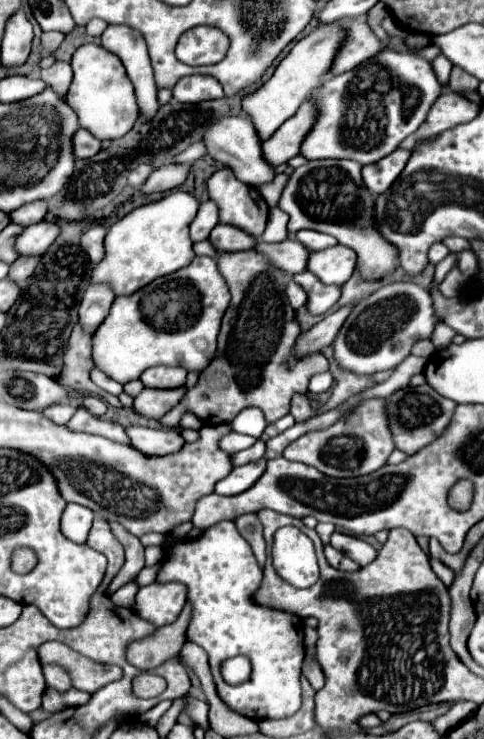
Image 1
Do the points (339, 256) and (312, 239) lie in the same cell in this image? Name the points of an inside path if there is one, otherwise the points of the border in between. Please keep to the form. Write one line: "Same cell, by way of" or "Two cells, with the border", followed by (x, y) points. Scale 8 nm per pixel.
Two cells, with the border (310, 252), (326, 249), (338, 244)

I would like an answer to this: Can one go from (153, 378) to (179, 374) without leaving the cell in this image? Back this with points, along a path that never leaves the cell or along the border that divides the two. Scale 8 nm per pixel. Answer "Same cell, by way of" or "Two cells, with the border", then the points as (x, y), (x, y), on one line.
Same cell, by way of (166, 377)

